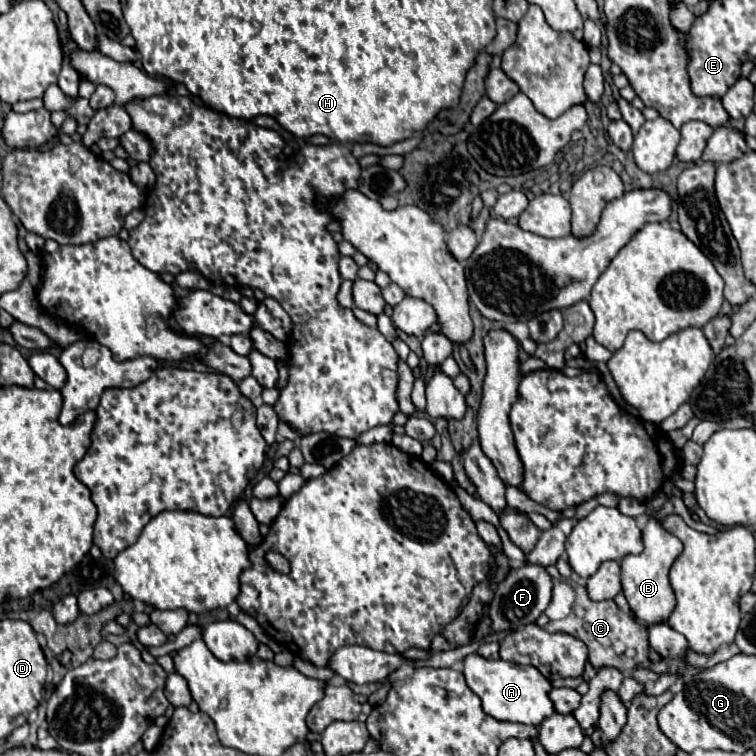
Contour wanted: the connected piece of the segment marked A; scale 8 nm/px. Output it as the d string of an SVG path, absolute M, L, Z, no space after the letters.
M477 653L465 657L463 661L465 669L465 681L471 687L475 695L483 701L483 711L499 721L513 721L513 723L525 723L525 725L539 725L545 717L553 715L553 703L549 699L551 683L535 669L525 665L515 665L511 661L489 661Z

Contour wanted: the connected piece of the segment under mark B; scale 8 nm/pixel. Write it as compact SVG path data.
M649 517L645 529L643 529L643 543L645 549L639 555L627 555L621 561L621 585L623 585L623 593L629 601L629 607L635 615L637 621L645 623L645 625L653 625L659 621L665 621L673 607L675 607L675 595L673 589L669 585L669 569L675 563L677 555L683 551L683 543L669 533L661 519L657 517Z

